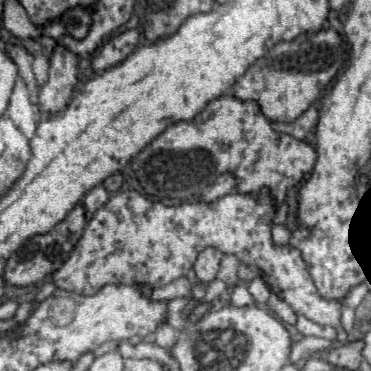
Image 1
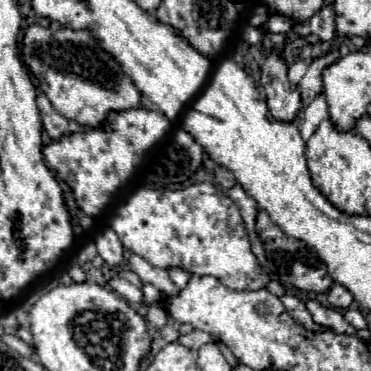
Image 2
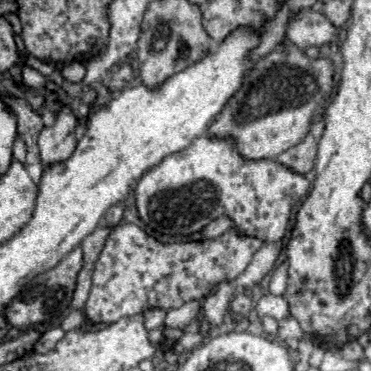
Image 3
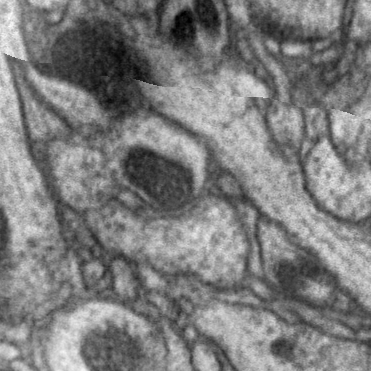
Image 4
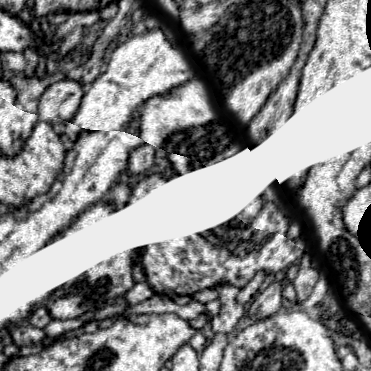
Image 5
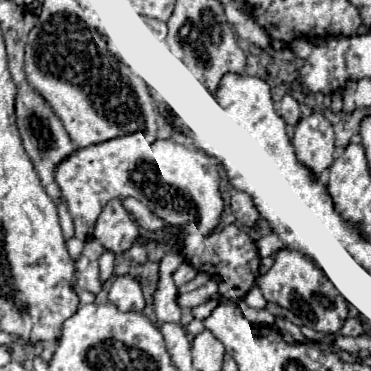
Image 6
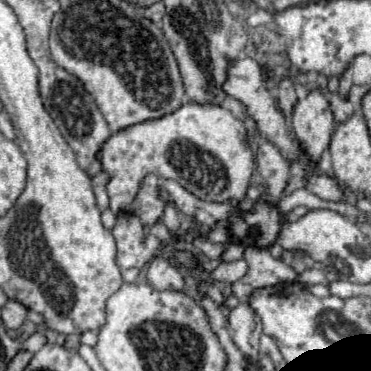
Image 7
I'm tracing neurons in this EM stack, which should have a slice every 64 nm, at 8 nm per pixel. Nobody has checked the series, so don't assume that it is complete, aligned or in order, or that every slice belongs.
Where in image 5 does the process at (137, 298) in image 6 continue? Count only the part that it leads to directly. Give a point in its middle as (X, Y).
(268, 303)

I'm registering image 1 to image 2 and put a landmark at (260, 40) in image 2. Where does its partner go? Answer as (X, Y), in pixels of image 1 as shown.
(74, 50)

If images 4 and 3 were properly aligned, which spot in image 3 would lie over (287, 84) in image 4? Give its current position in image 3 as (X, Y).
(77, 110)

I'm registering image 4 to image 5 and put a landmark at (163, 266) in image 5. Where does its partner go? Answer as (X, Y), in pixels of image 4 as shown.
(232, 251)

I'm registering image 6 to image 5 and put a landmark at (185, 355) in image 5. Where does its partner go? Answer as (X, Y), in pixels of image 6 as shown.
(205, 343)

